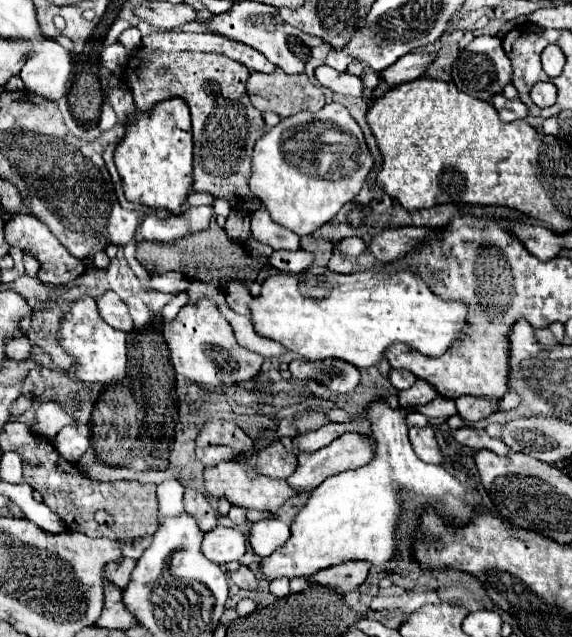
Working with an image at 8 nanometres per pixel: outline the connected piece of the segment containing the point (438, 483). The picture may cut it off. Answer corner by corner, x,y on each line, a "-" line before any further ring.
383,399
373,401
367,413
377,441
377,457
359,469
343,471
325,479
313,489
307,505
291,523
291,539
261,561
267,579
313,575
319,569
349,560
365,560
373,565
387,565
399,553
397,529
403,517
401,491
411,491
425,499
425,505
443,505
447,495
465,499
467,485
447,469
423,463
409,439
405,413
391,409

